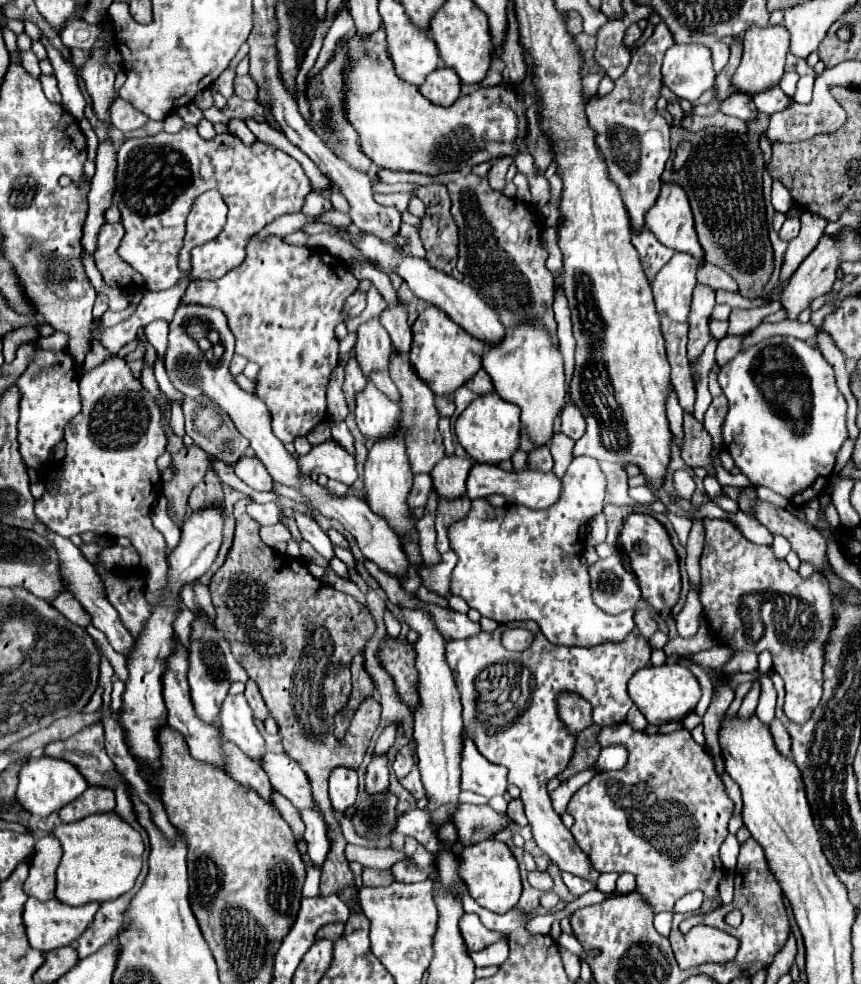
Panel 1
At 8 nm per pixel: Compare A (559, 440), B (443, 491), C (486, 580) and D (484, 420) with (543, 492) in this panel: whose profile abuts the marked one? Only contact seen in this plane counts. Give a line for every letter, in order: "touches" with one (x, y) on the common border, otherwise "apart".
A: touches (555, 475)
B: touches (466, 479)
C: touches (542, 508)
D: touches (485, 462)

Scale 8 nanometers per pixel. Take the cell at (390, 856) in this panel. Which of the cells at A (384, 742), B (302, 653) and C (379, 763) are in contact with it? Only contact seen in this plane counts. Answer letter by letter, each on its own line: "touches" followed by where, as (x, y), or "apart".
A: apart
B: touches (344, 853)
C: apart

